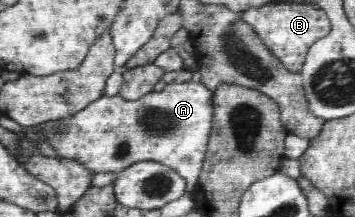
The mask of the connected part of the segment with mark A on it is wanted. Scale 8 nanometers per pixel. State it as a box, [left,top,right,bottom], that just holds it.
[44,80,214,195]

